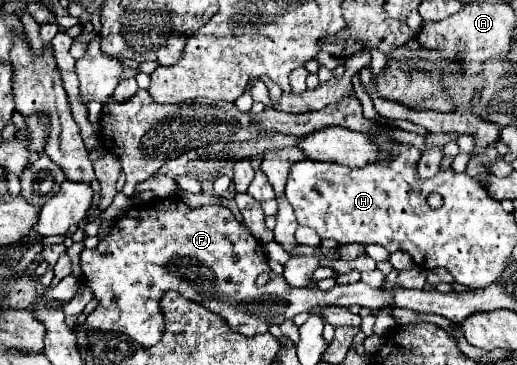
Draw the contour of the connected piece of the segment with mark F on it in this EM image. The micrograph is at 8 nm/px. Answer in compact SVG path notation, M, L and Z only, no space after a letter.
M179 197L133 205L125 213L125 217L113 225L111 233L99 241L95 249L81 251L81 271L85 285L91 287L93 297L99 301L97 309L87 317L85 329L125 333L143 347L153 347L155 343L161 341L161 335L165 331L165 319L159 305L159 297L163 297L167 291L177 291L181 293L181 297L189 301L203 303L207 311L213 311L217 317L225 319L231 331L249 337L261 335L269 331L271 325L281 325L285 319L293 319L297 313L311 311L315 307L359 305L371 311L393 307L393 297L389 295L389 291L383 291L381 287L373 289L361 281L353 285L335 285L331 291L325 293L313 287L295 289L287 285L281 275L271 273L271 279L265 285L257 285L257 277L269 271L261 243L255 241L255 237L233 217L233 213L227 207L219 205L189 207Z

